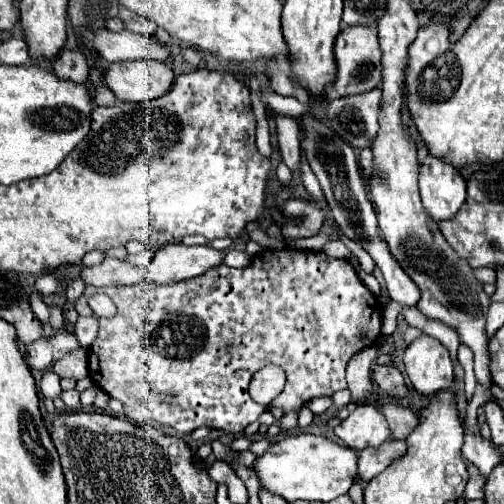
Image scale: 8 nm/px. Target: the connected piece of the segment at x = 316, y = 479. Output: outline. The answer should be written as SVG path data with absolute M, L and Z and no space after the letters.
M301 433L301 435L291 435L291 437L285 437L283 441L273 443L263 455L257 457L257 461L251 469L257 473L261 489L265 489L269 493L275 493L289 503L293 503L297 499L331 501L331 499L347 493L349 487L351 487L351 479L357 479L357 451L351 451L349 447L339 445L339 443L335 443L327 437Z

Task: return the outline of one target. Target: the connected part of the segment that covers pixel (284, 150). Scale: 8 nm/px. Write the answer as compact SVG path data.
M277 115L277 137L285 165L301 177L301 151L299 151L299 125L293 117Z

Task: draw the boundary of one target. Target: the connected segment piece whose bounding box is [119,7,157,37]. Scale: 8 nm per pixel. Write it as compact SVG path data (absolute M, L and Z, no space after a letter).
M125 7L119 9L119 19L125 23L125 29L129 29L129 31L155 37L157 25L155 25L151 19L143 17L143 15L137 15L135 11L129 11L129 9L125 9Z

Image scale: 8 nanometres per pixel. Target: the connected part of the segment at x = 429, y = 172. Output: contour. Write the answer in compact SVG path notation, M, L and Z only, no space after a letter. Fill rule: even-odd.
M431 155L419 169L419 189L423 207L435 223L455 219L467 199L467 183L461 173Z

